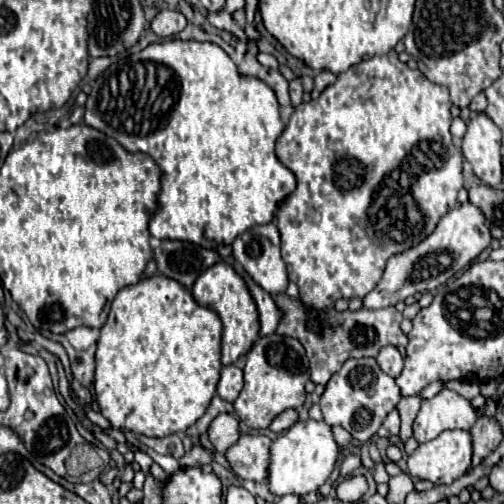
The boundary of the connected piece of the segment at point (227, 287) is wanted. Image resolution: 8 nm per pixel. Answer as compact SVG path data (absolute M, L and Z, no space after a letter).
M216 263L212 267L208 267L194 283L192 287L192 297L196 299L198 305L212 309L214 313L218 313L220 321L222 321L222 365L232 365L236 363L240 357L244 357L250 347L254 345L254 341L258 339L258 311L256 305L246 289L244 279L226 263Z

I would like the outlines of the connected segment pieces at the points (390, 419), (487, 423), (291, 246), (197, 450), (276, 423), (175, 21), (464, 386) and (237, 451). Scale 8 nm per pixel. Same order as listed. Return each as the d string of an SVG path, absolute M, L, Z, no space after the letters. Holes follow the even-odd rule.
M394 409L386 415L384 423L380 425L378 437L394 437L394 435L398 435L398 431L400 431L400 417L398 417L398 411Z
M480 417L470 429L470 433L472 433L472 449L474 449L472 467L476 467L502 441L502 429L494 417Z
M392 49L386 55L374 55L366 61L362 61L360 65L352 65L348 71L340 73L336 83L328 85L318 99L314 99L310 103L302 103L294 109L288 127L284 129L284 133L276 141L276 155L296 175L298 187L278 207L276 227L282 235L282 257L288 265L288 277L290 277L290 281L294 281L298 285L300 299L306 305L312 305L316 309L324 309L324 307L332 307L340 297L350 299L350 297L368 295L382 279L386 261L394 253L402 253L402 251L418 245L422 239L426 239L434 231L434 227L442 219L442 215L446 215L456 205L456 195L462 189L462 153L452 143L450 107L452 107L452 101L448 97L448 89L442 85L430 83L418 69L410 69L406 63L402 63L398 59L398 53ZM370 185L384 185L378 189L380 193L376 193L372 197L372 203L370 203ZM396 227L404 227L404 229L400 229L400 233L392 233L392 229L396 229Z
M194 443L192 449L180 459L182 467L202 467L208 463L212 463L212 455L200 443Z
M286 409L286 411L282 411L282 413L272 421L270 431L274 431L274 433L282 433L282 431L290 429L296 421L298 421L298 411L296 411L296 409Z
M166 9L166 11L160 11L156 15L156 19L152 21L152 31L158 37L172 37L172 35L178 35L180 31L184 31L186 25L188 25L188 21L182 13Z
M446 381L444 385L446 385L448 389L460 393L460 395L466 397L466 399L474 399L474 397L480 395L480 387L478 387L476 383L470 383L470 381Z
M240 433L238 441L226 451L226 459L232 471L242 479L264 481L268 469L268 449L270 439L266 435Z

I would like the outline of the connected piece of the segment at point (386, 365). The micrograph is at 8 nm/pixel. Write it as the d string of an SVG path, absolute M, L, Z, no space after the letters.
M392 345L384 347L384 349L378 353L376 361L378 361L380 369L382 369L384 373L388 373L390 377L398 377L398 375L402 373L402 369L404 369L404 357L402 357L400 351Z

